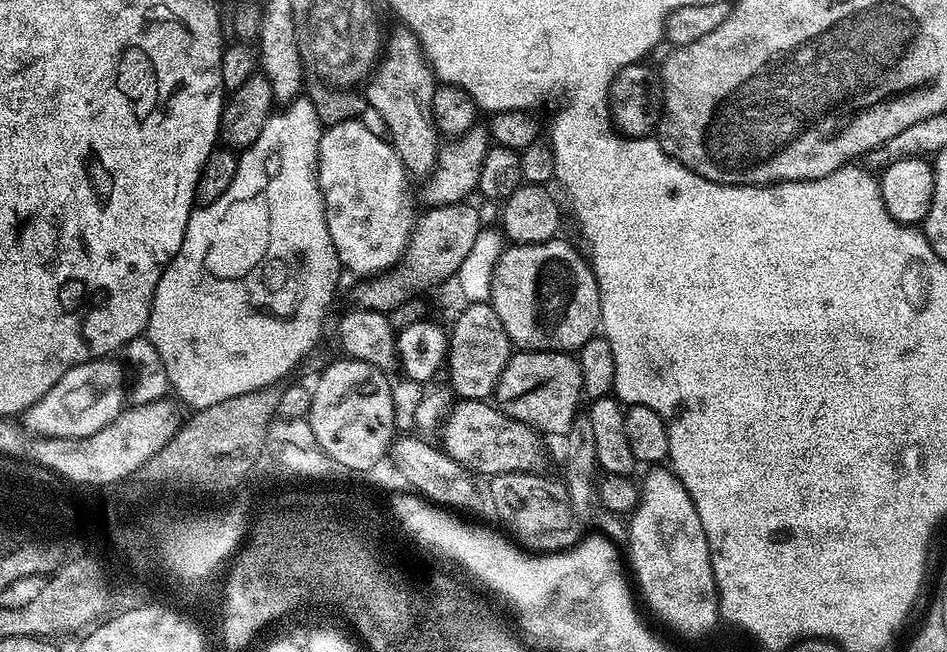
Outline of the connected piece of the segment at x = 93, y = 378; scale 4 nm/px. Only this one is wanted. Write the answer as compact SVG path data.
M116 358L88 360L84 364L75 364L69 372L62 374L54 386L34 406L30 406L22 414L22 423L31 433L50 438L86 438L90 434L98 434L102 426L110 426L114 418L126 407L124 401L124 368Z

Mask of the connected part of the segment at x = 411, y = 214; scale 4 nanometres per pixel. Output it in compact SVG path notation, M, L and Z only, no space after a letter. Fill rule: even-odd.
M357 118L329 124L321 131L318 142L316 177L324 199L324 217L330 230L330 242L338 254L341 265L357 278L371 278L395 269L395 264L405 259L412 232L416 228L418 211L408 189L410 173L402 158L396 153L392 141L380 136Z

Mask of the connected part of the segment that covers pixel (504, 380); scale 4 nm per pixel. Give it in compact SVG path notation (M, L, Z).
M516 350L506 362L506 370L502 370L494 400L500 411L510 418L528 424L541 434L549 432L552 436L564 438L581 411L583 396L582 370L575 355Z

